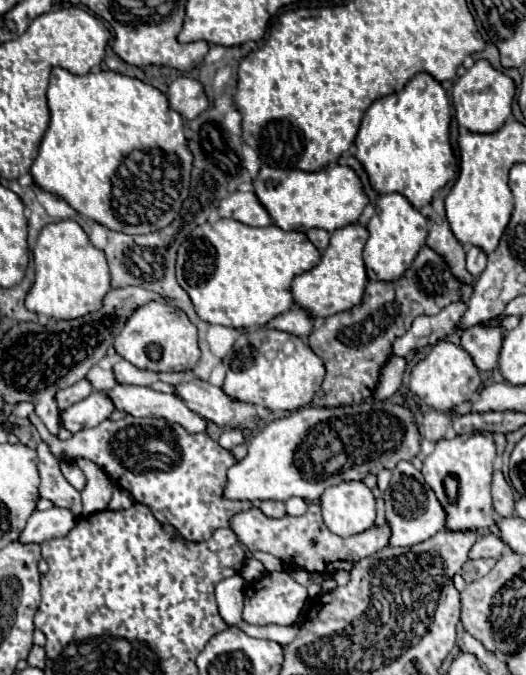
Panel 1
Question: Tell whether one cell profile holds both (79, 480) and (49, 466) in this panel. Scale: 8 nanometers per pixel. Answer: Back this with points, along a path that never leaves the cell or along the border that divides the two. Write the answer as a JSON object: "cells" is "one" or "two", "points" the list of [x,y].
{"cells":"two","points":[[61,461],[60,468],[62,474],[64,474],[66,480],[76,490],[81,491]]}

